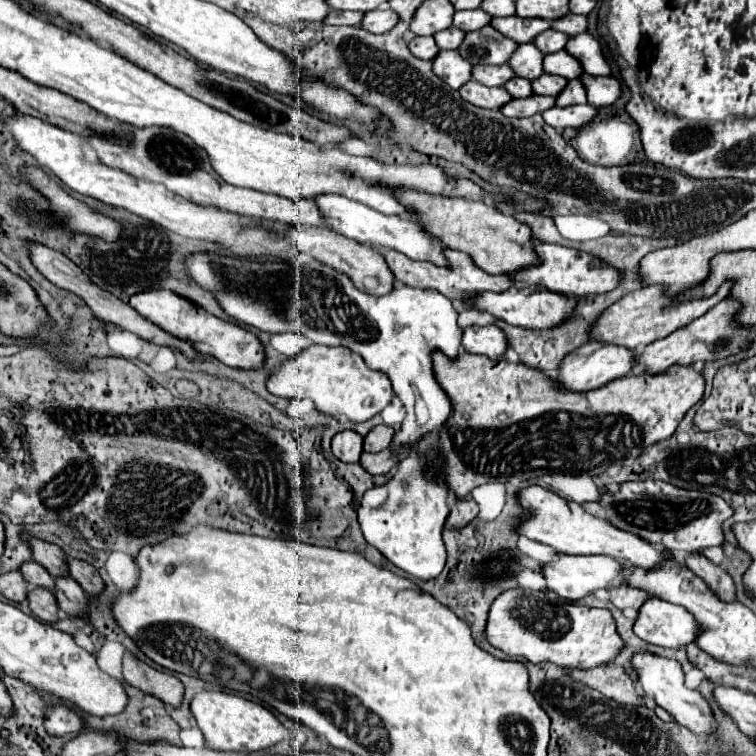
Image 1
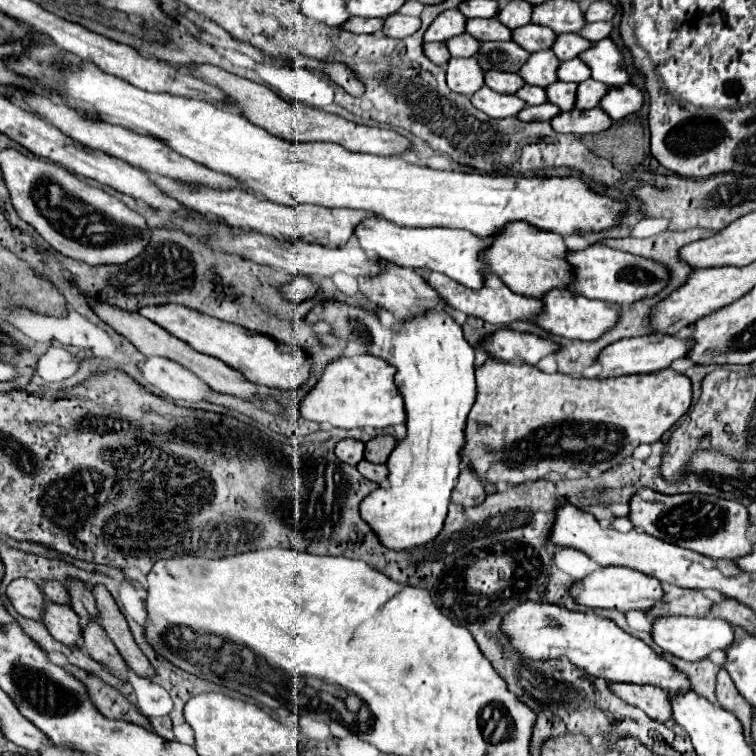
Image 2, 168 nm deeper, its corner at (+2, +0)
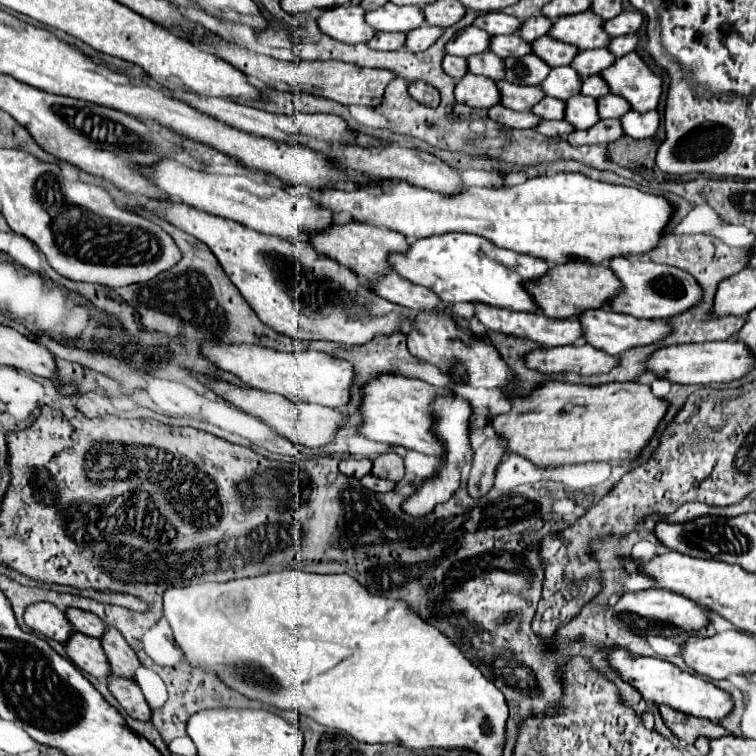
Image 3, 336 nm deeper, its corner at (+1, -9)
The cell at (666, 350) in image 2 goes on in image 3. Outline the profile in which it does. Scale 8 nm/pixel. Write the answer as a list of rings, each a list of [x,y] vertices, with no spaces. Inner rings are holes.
[[[723,340],[723,342],[703,342],[703,344],[675,344],[655,350],[647,360],[645,368],[659,378],[665,378],[669,382],[677,384],[721,384],[731,382],[735,378],[741,378],[753,368],[755,360],[751,352],[745,348],[745,344],[737,340]]]

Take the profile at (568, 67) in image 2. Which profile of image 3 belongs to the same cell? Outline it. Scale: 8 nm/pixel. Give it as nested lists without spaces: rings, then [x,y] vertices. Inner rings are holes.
[[[587,76],[587,78],[583,78],[581,94],[591,96],[591,98],[601,98],[601,96],[609,94],[609,88],[607,88],[607,84],[601,80],[601,76]]]

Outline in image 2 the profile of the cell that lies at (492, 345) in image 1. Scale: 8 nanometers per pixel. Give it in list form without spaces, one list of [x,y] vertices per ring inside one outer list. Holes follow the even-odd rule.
[[[500,329],[484,341],[486,351],[500,361],[522,359],[528,365],[536,365],[542,357],[552,355],[560,349],[558,343],[542,339],[532,333],[520,333],[512,329]]]

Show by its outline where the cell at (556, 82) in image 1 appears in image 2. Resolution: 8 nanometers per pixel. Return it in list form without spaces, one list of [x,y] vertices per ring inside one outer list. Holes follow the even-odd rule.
[[[556,81],[546,87],[548,101],[558,105],[562,111],[572,111],[576,107],[576,83],[564,83]]]

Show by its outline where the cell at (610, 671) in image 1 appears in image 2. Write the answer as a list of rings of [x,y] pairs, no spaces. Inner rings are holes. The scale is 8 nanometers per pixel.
[[[612,683],[612,691],[626,703],[642,709],[648,717],[666,723],[672,719],[672,703],[668,693],[652,685],[632,685],[632,683]]]

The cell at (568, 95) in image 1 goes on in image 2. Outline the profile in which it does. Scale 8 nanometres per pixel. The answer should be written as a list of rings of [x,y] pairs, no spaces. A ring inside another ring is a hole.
[[[586,79],[578,85],[578,99],[576,99],[576,107],[578,109],[594,109],[598,107],[600,99],[604,93],[608,93],[610,87],[600,83],[600,81],[594,81],[594,79]]]

